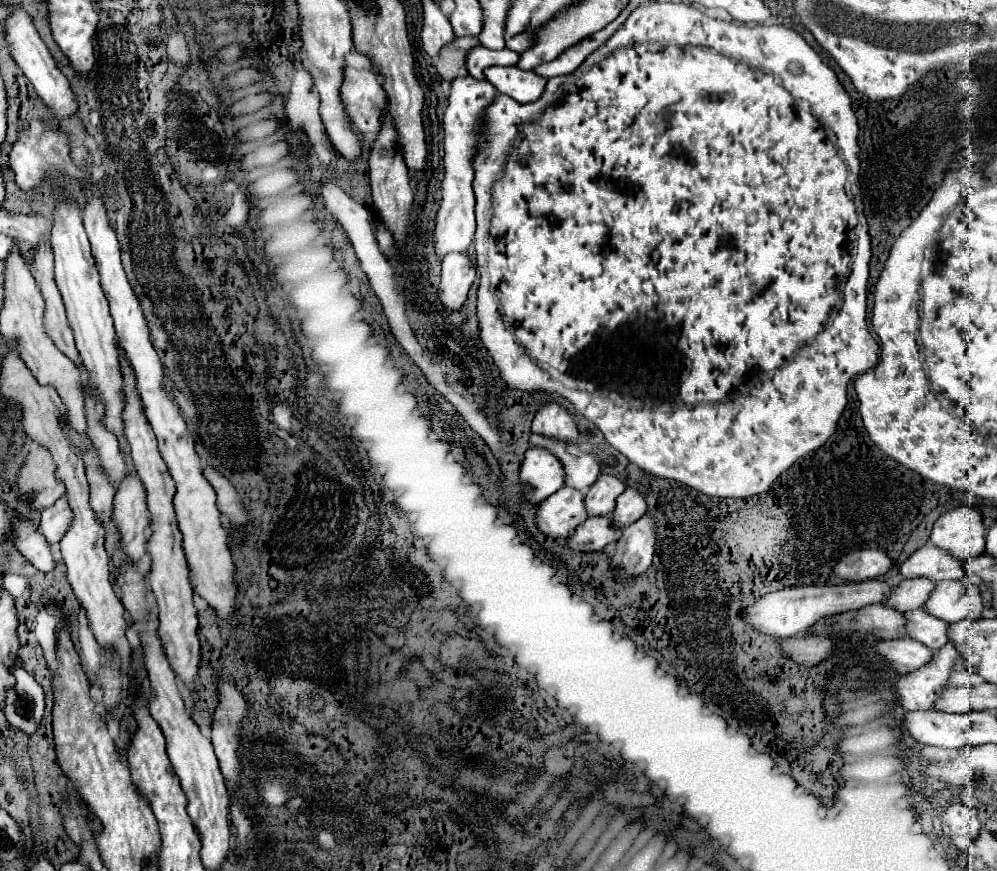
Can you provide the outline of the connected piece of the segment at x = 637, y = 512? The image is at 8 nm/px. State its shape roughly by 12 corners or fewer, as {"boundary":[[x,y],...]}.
{"boundary":[[636,487],[616,499],[614,525],[626,527],[648,511]]}

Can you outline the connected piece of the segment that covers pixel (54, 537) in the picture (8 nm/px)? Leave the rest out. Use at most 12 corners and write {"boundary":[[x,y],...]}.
{"boundary":[[66,497],[42,511],[40,529],[48,543],[60,543],[72,525]]}

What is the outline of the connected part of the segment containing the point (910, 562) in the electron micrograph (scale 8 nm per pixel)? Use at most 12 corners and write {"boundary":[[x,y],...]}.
{"boundary":[[926,543],[900,565],[904,577],[962,579],[966,563]]}

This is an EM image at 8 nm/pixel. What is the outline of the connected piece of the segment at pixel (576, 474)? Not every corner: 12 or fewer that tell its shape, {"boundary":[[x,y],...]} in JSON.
{"boundary":[[532,433],[530,445],[562,461],[568,487],[586,491],[600,463],[576,443]]}

